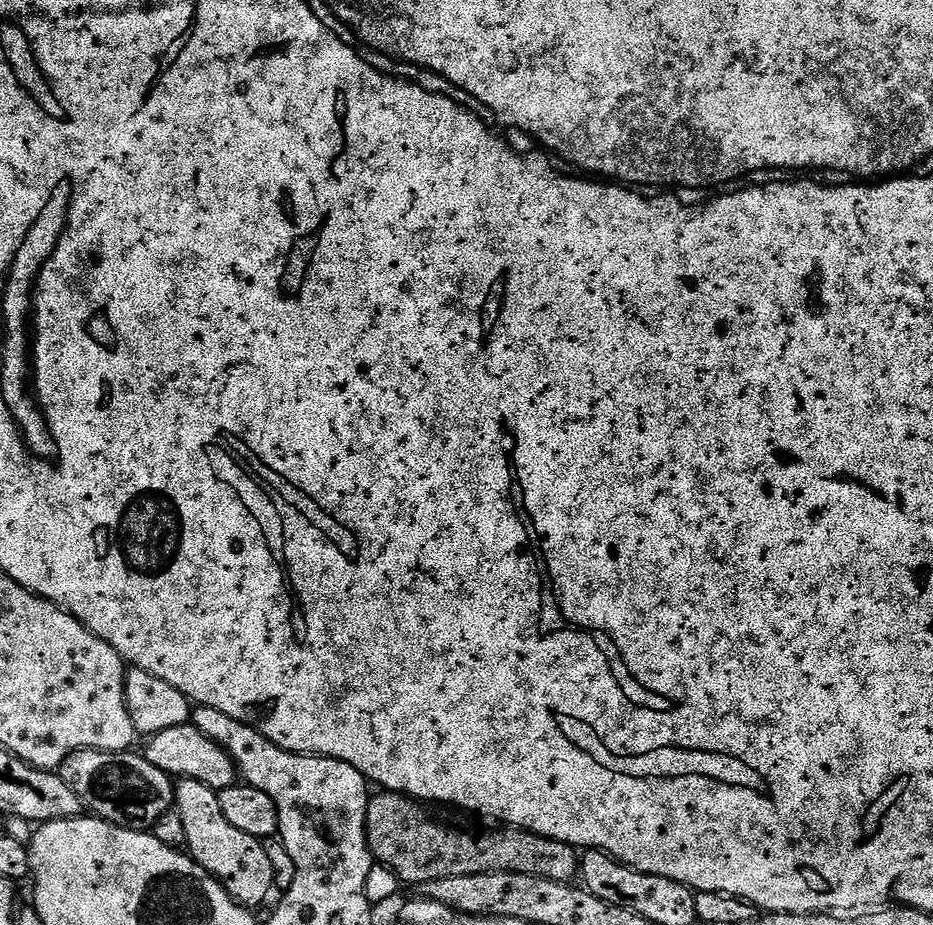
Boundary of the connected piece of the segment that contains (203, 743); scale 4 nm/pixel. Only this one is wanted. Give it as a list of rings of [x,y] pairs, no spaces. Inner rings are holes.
[[[191,722],[147,737],[145,744],[148,745],[142,748],[142,755],[167,776],[180,780],[197,780],[210,786],[216,793],[237,783],[236,763],[230,758],[227,750],[218,746],[218,742],[206,738],[206,734],[202,734],[202,730],[198,730]]]

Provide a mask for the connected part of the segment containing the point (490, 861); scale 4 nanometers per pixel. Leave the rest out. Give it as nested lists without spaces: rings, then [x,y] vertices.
[[[377,791],[369,795],[366,830],[368,831],[368,849],[377,864],[385,864],[400,880],[401,885],[419,886],[434,882],[434,878],[455,878],[457,874],[490,874],[491,872],[513,872],[514,874],[534,874],[538,878],[550,878],[563,884],[575,881],[580,871],[580,856],[577,849],[566,842],[551,840],[545,836],[536,836],[523,828],[501,827],[501,832],[480,832],[471,836],[468,832],[459,832],[456,828],[444,829],[434,817],[428,816],[423,803],[403,796],[401,792]]]

